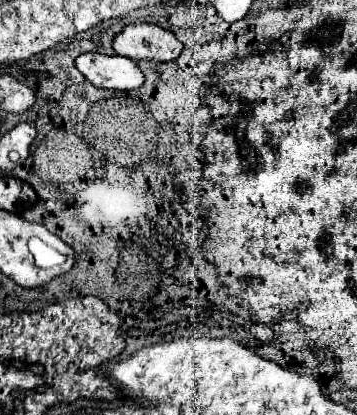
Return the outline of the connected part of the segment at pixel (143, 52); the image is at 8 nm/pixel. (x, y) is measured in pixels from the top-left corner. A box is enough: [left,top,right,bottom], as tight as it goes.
[113,24,181,62]

